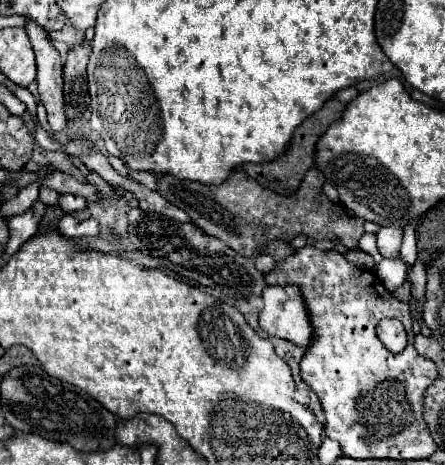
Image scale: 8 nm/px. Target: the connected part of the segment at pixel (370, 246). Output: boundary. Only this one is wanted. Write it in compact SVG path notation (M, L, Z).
M364 233L364 235L359 240L359 247L363 251L369 253L374 259L374 267L372 267L372 272L376 272L377 265L383 260L383 256L379 253L376 245L376 234L375 233Z

